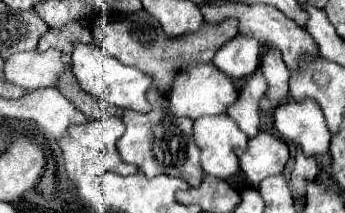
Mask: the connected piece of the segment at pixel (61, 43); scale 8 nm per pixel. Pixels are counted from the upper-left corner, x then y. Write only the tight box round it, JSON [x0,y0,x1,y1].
[38,23,94,55]

